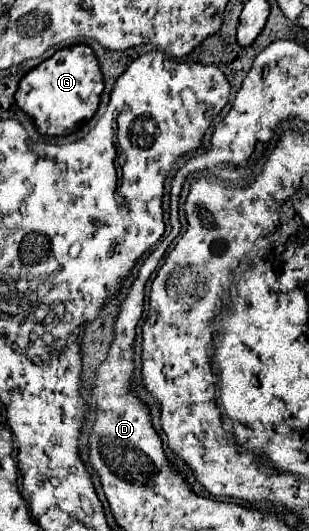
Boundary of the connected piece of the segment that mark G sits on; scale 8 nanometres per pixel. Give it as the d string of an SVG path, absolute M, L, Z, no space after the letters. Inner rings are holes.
M76 44L58 50L40 66L30 70L20 80L16 104L22 112L26 112L32 118L36 130L42 136L64 136L72 134L82 122L88 122L94 116L102 90L102 72L92 48Z

